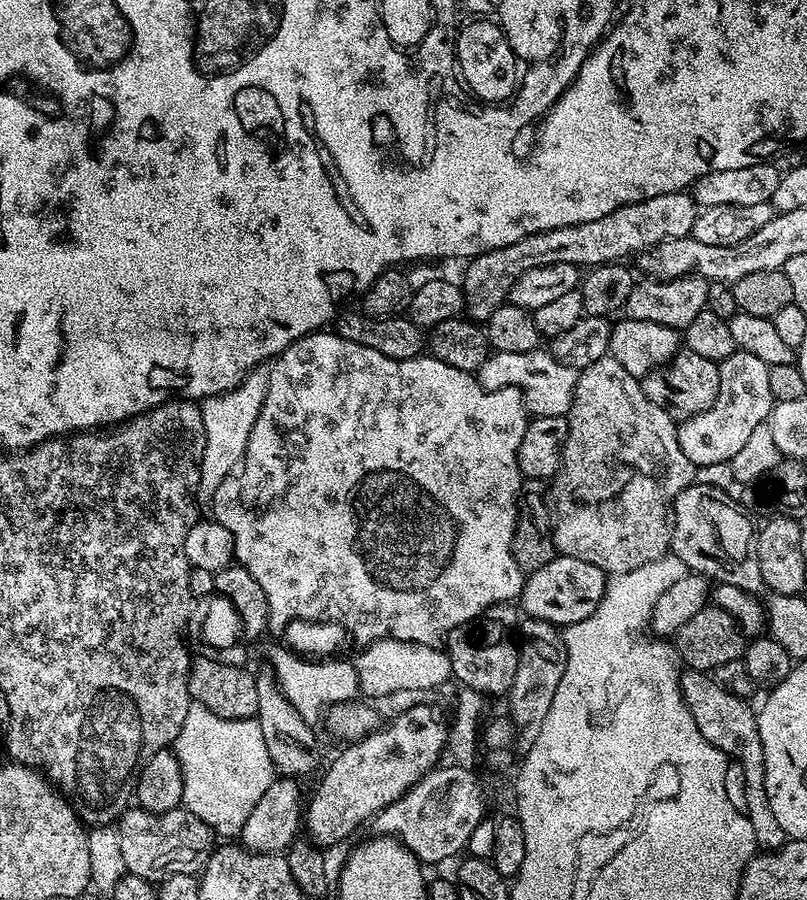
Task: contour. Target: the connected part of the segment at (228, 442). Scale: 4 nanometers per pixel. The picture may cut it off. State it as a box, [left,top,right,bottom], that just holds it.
[198,367,268,501]

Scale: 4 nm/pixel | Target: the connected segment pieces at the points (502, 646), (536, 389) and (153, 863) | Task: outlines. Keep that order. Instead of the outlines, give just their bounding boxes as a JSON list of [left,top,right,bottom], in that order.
[[446,604,518,696],[474,347,578,418],[118,806,218,882]]

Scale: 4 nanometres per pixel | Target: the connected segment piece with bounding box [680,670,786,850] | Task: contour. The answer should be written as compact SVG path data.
M695 670L681 671L680 693L684 696L686 706L694 718L694 722L698 726L702 738L706 738L706 742L710 742L718 750L722 750L725 756L735 761L744 772L742 791L746 794L746 806L744 807L743 813L747 816L750 827L754 830L757 849L775 850L781 848L786 843L786 837L782 826L778 826L774 810L770 810L770 798L766 798L766 790L764 789L764 783L766 782L766 766L764 765L762 738L760 737L758 722L756 721L757 713L752 712L749 701L738 698L734 694L730 694L730 690L726 690L715 678L706 672L698 672Z

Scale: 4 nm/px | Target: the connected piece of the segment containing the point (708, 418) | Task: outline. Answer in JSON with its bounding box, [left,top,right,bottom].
[676,350,774,469]

